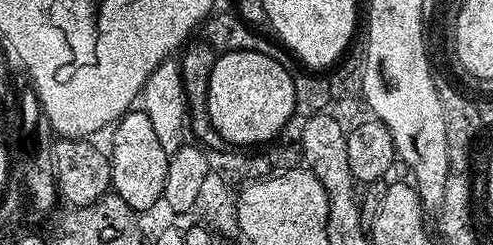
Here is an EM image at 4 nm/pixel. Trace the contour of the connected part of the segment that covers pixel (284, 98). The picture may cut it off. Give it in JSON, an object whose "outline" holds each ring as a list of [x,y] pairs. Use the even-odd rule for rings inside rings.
{"outline":[[[225,51],[216,58],[213,73],[209,77],[209,117],[211,124],[221,133],[224,144],[234,145],[239,149],[251,149],[254,143],[267,143],[274,135],[282,132],[284,125],[295,108],[294,74],[287,63],[265,57],[264,53],[247,51]]]}

